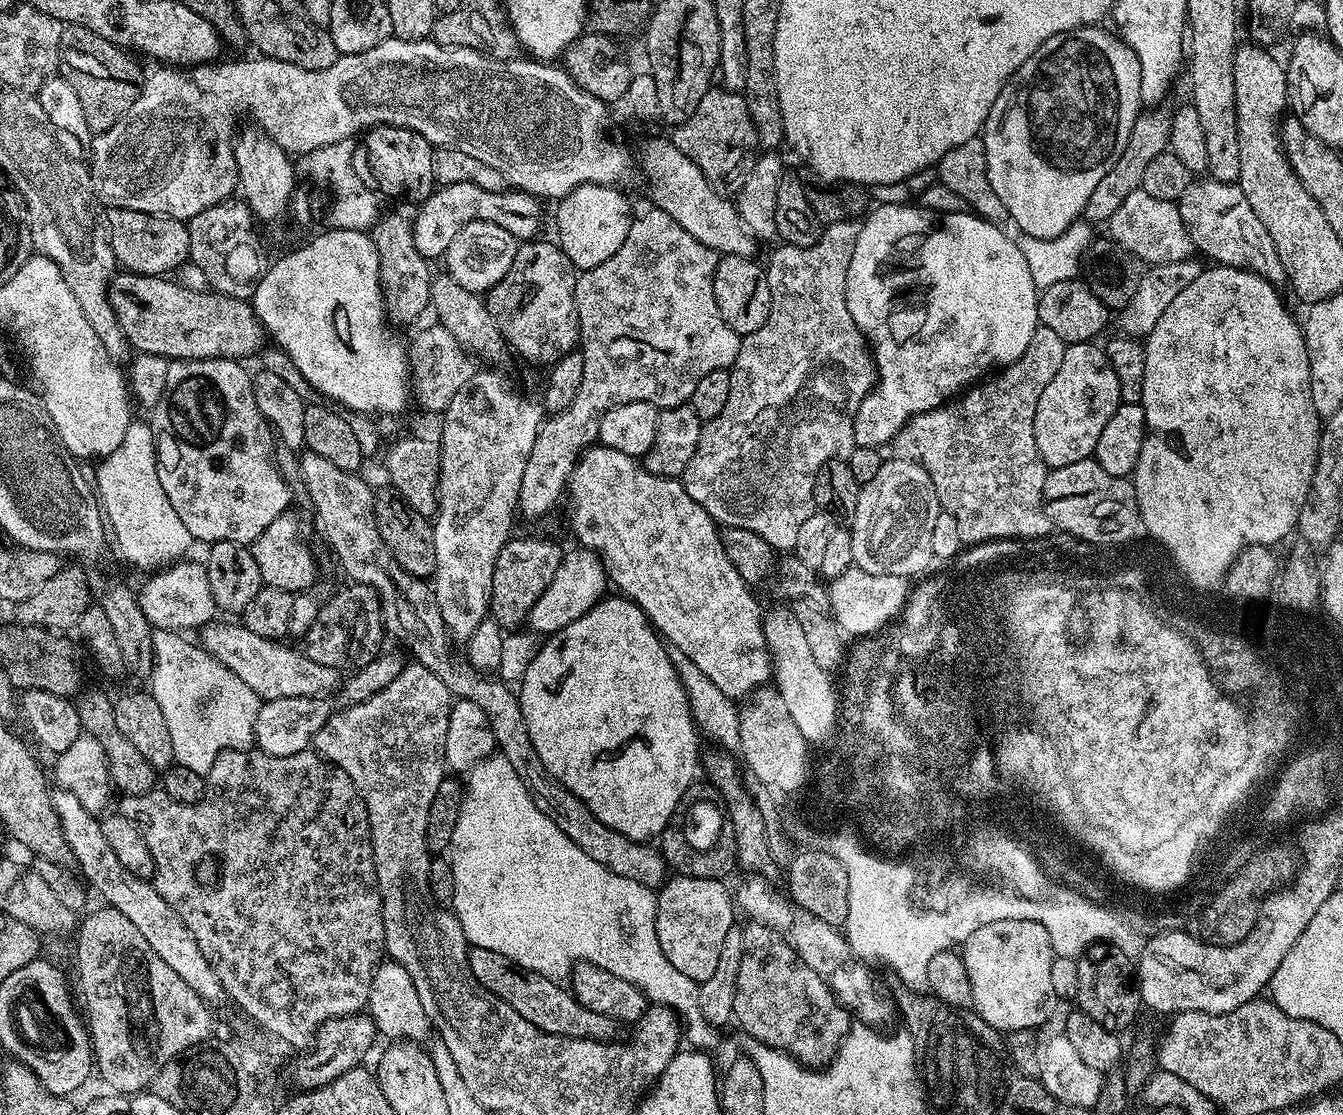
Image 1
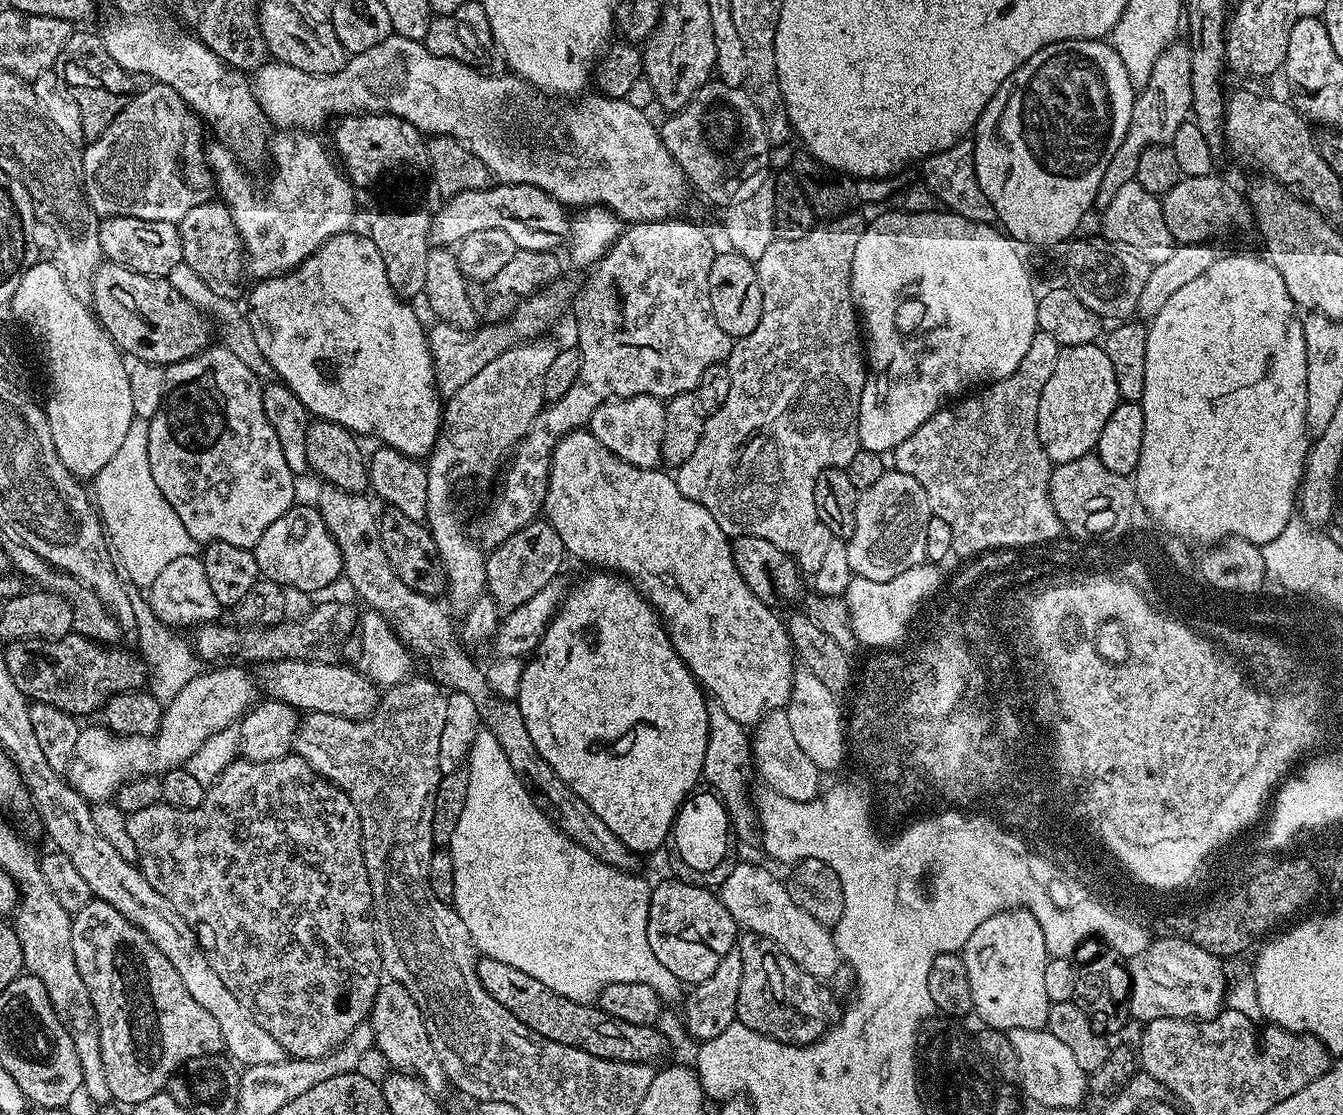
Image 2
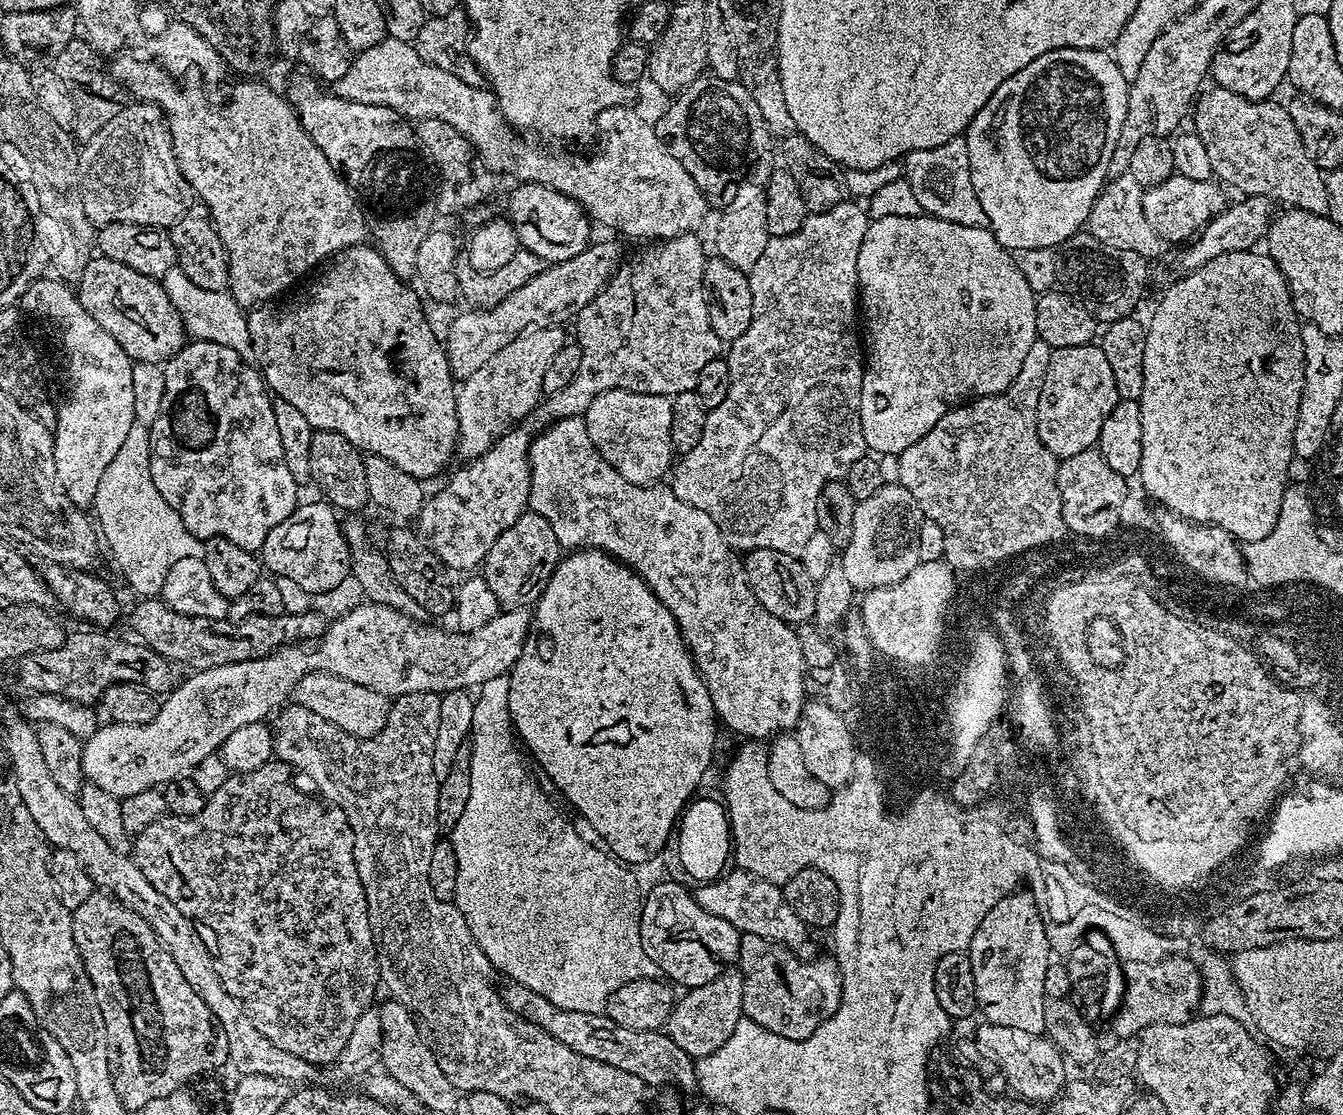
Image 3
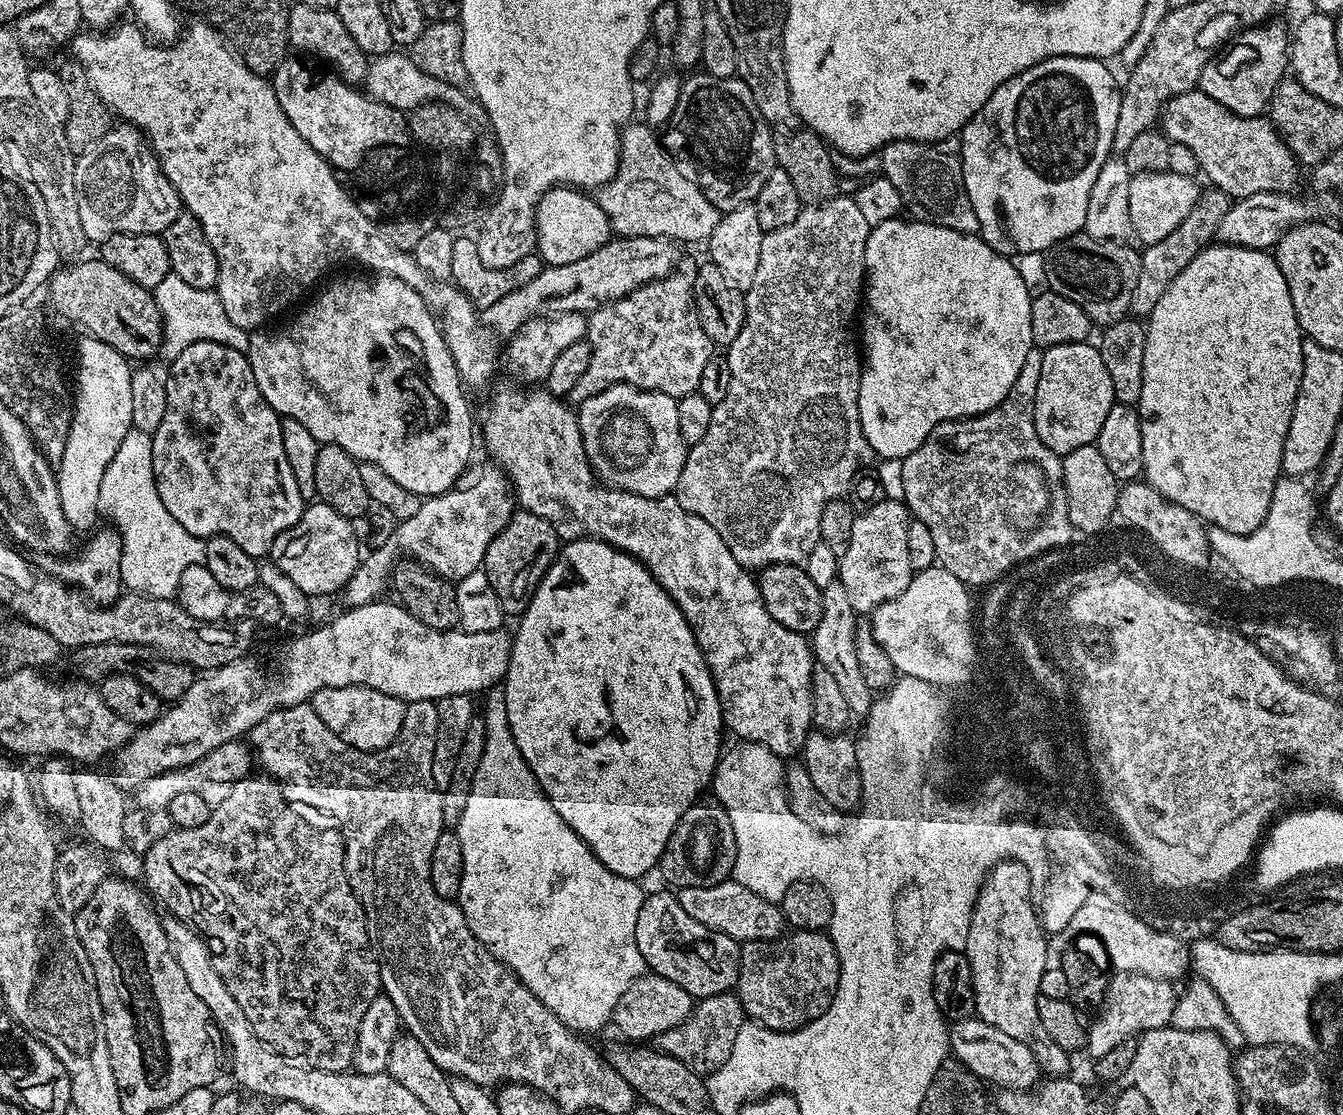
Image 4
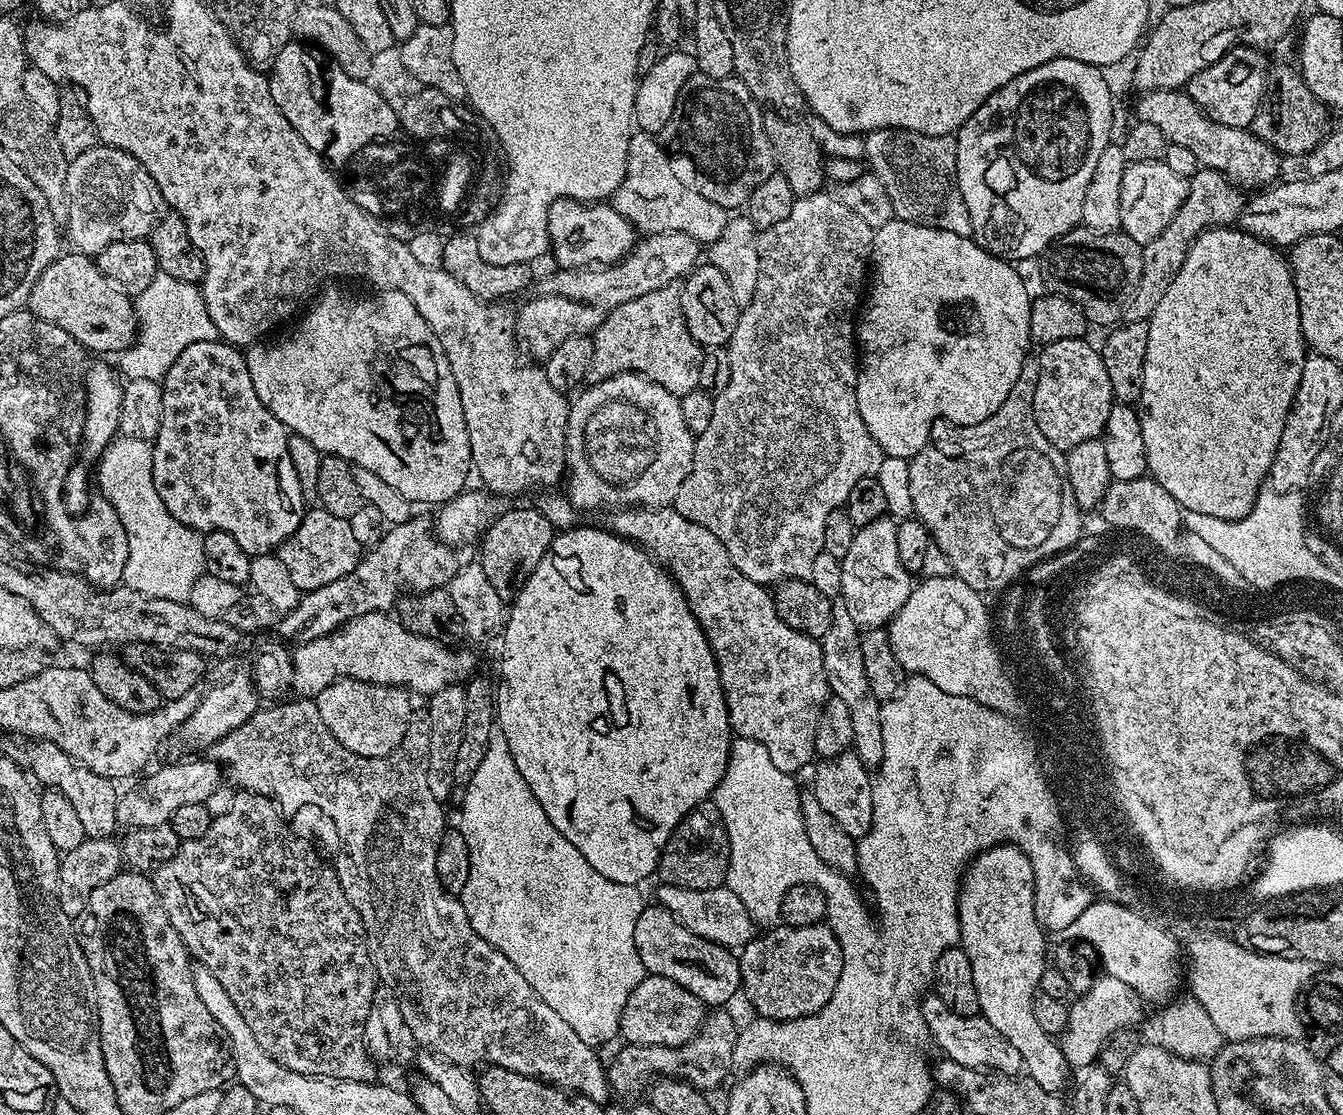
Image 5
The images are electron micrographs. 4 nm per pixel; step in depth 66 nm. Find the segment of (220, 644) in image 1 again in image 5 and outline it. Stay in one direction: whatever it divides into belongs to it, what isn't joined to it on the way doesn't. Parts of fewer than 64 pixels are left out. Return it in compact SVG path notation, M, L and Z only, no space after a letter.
M335 680L326 690L319 692L314 697L316 713L322 718L326 730L346 746L354 754L362 754L366 758L382 758L390 754L402 742L408 729L408 723L413 720L413 697L403 688L396 688L393 684L372 684L361 680Z

